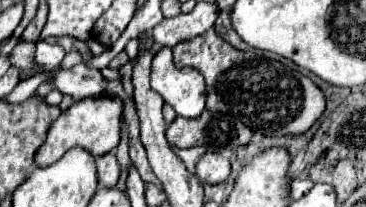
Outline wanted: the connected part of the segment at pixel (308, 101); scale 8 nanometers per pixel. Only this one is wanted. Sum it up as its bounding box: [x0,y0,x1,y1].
[174,28,326,136]

